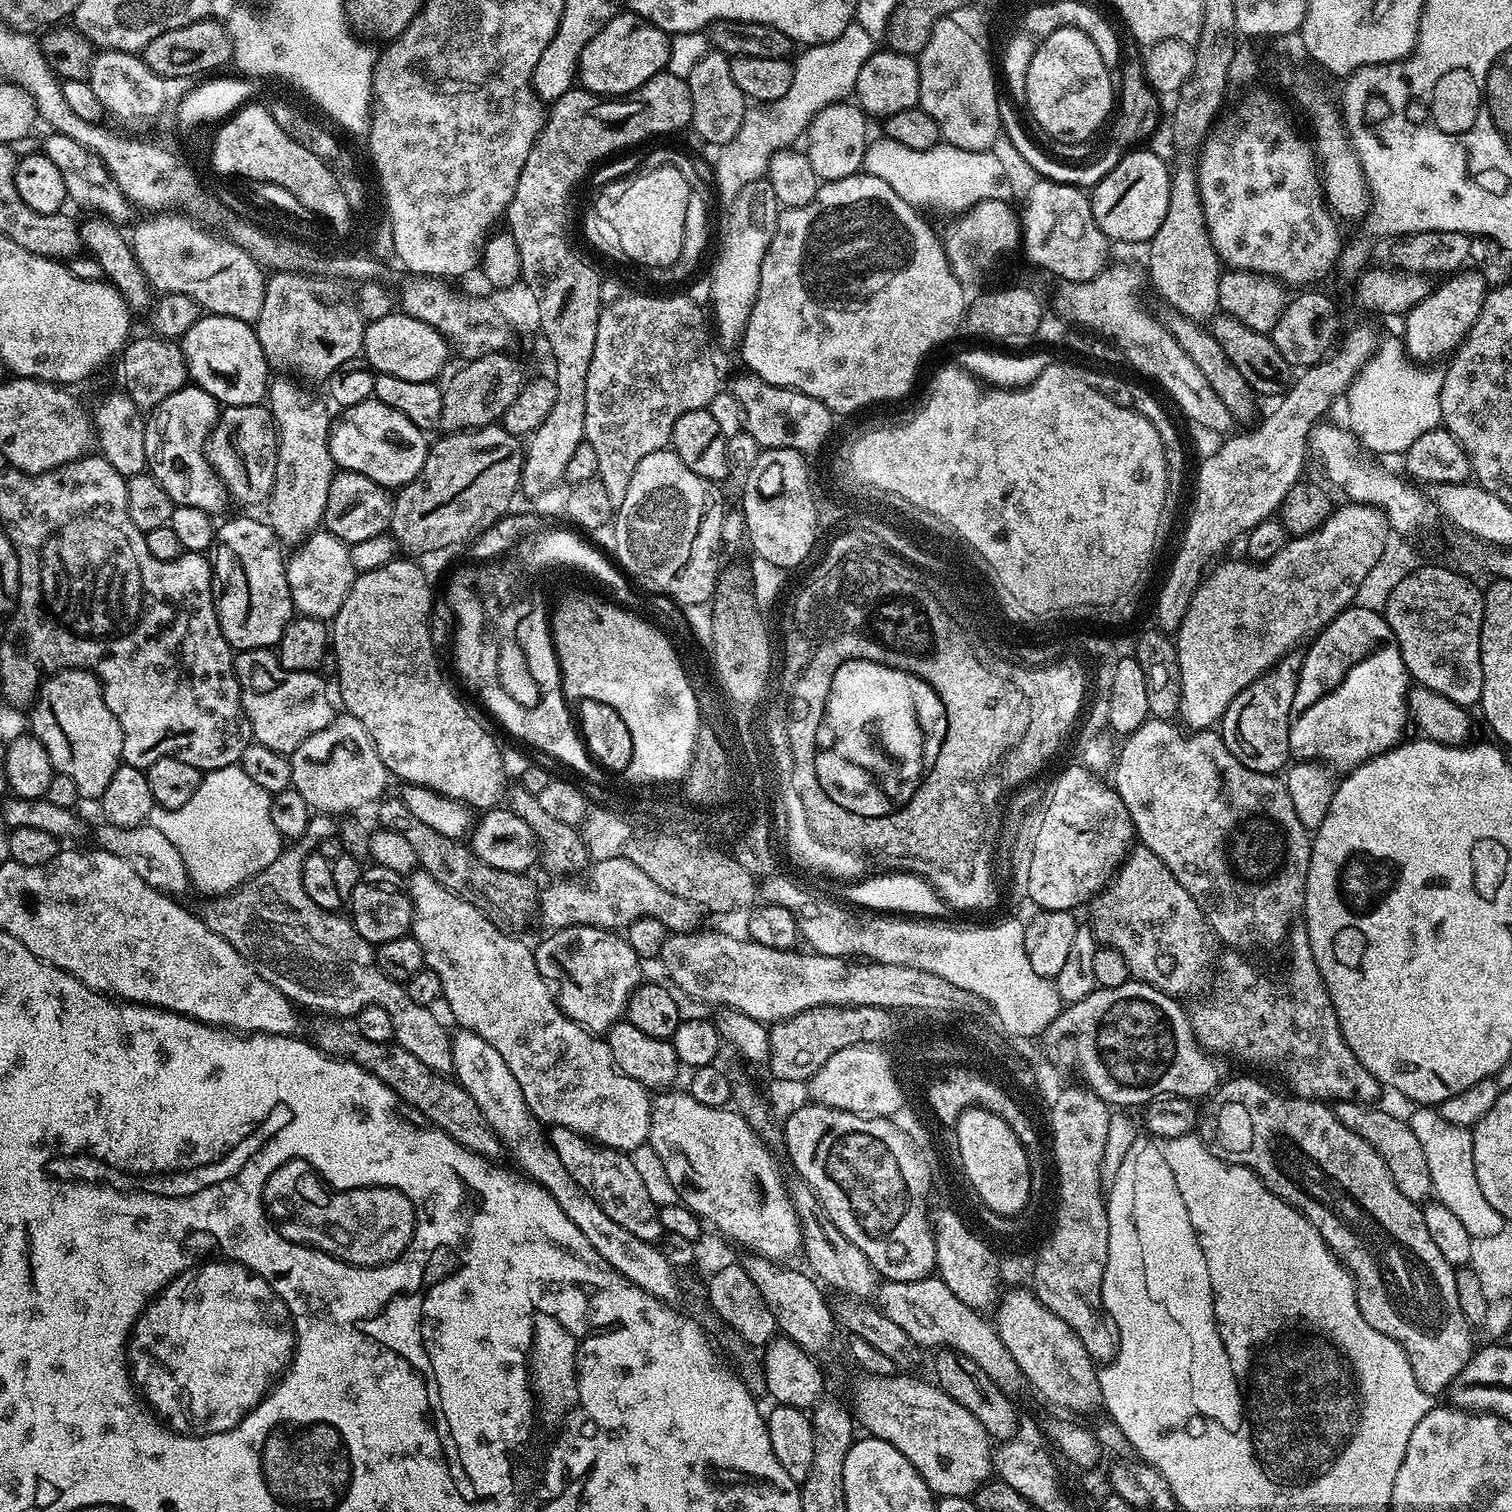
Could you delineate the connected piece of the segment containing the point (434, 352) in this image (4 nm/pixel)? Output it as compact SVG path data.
M393 310L386 318L373 320L365 327L362 356L377 374L394 374L394 378L406 378L406 382L426 382L435 381L436 375L447 366L448 348L449 341L436 328Z

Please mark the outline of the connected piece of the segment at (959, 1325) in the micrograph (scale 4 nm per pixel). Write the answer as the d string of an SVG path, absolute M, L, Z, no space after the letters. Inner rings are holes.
M925 1278L910 1282L890 1280L881 1283L878 1307L886 1314L886 1318L890 1318L890 1322L898 1322L898 1326L902 1326L902 1330L906 1330L906 1334L910 1334L910 1338L914 1338L914 1342L925 1349L932 1350L937 1346L954 1348L978 1362L978 1366L986 1370L990 1379L1001 1386L1009 1386L1008 1384L1021 1379L1020 1367L996 1333L995 1323L991 1319L983 1320L980 1317L983 1315L977 1309L966 1306L962 1298L958 1298L958 1294L954 1294L954 1290L946 1286L944 1280Z

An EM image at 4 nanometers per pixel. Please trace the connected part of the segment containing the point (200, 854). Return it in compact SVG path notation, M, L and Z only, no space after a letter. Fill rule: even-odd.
M231 764L213 772L203 773L194 798L178 810L153 807L148 823L153 824L166 838L170 838L174 850L182 854L188 877L204 892L227 894L235 892L252 877L264 872L282 851L282 838L274 818L270 818L272 796L257 786L239 764Z

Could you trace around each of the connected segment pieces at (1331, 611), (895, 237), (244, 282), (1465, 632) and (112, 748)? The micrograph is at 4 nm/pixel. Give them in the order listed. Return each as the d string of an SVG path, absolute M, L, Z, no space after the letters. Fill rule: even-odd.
M1351 502L1345 505L1345 508L1337 507L1321 528L1289 539L1280 552L1263 563L1233 558L1229 567L1216 572L1201 589L1192 610L1187 611L1180 623L1183 629L1180 640L1182 702L1178 716L1184 719L1185 729L1208 730L1219 725L1230 702L1234 702L1238 694L1242 694L1260 676L1273 671L1299 644L1307 645L1319 636L1339 612L1353 603L1362 578L1382 557L1383 544L1390 529L1388 519L1380 508Z
M867 174L821 183L812 201L806 206L798 206L798 209L800 212L795 212L793 208L783 209L788 214L788 216L784 215L784 220L776 217L780 236L771 236L775 238L776 244L769 240L768 247L772 252L767 249L765 256L768 260L762 258L758 294L742 335L742 343L738 348L738 351L745 356L744 364L748 367L745 369L751 375L760 376L779 388L793 388L796 392L818 398L818 402L822 402L834 414L859 413L866 408L869 401L880 406L884 404L883 400L902 399L911 390L924 355L935 344L944 344L956 331L961 331L962 321L966 315L966 296L964 300L966 289L950 270L948 256L944 253L941 239L937 233L936 236L932 233L927 222L916 213L919 211L913 205L898 198L898 194L894 194L894 190L890 190L890 186L882 182L882 178L874 178Z
M160 210L148 214L145 220L135 221L136 229L130 232L130 243L136 255L138 266L144 271L145 278L153 289L160 294L178 294L199 304L205 313L214 316L229 316L239 320L255 322L262 314L266 272L263 267L242 250L227 236L209 230L201 221L180 210Z
M1417 568L1394 587L1382 615L1390 630L1394 630L1394 638L1400 644L1400 653L1409 677L1417 685L1437 691L1460 705L1476 706L1482 694L1480 635L1484 617L1484 593L1481 585L1475 584L1475 579L1465 576L1459 570L1448 568Z
M61 668L45 675L38 691L44 695L44 700L37 700L40 712L30 712L31 735L46 746L53 769L66 774L66 778L78 786L81 798L99 801L124 755L122 726L118 718L110 714L103 684L95 672L86 668ZM56 720L60 720L60 728L56 728Z

